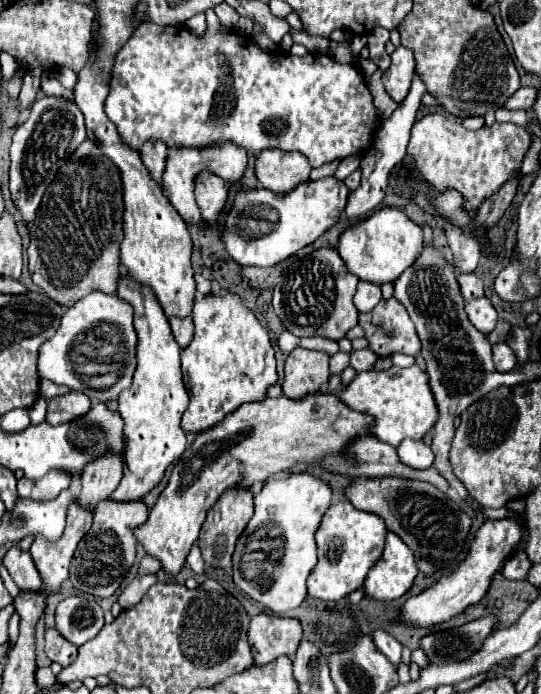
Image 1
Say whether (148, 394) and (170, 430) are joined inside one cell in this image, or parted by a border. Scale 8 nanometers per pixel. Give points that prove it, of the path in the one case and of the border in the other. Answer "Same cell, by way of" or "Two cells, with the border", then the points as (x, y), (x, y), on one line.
Same cell, by way of (169, 436)

